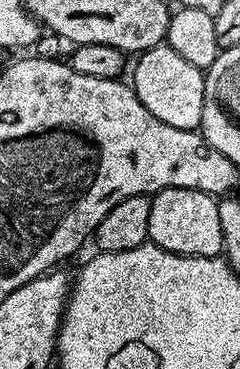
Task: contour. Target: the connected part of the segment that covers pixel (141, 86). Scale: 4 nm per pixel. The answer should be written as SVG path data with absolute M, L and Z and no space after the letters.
M168 43L148 49L147 52L140 54L136 61L137 66L133 69L131 84L139 95L143 107L147 107L147 111L151 111L155 119L171 123L171 127L196 130L203 115L204 72L187 63L183 55L175 55L175 51Z

